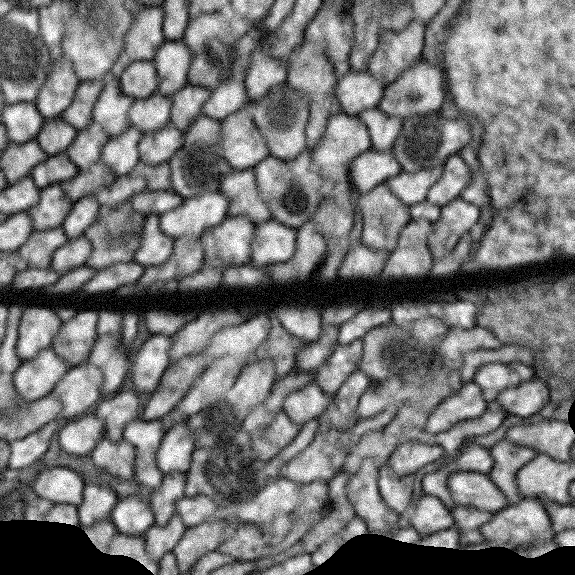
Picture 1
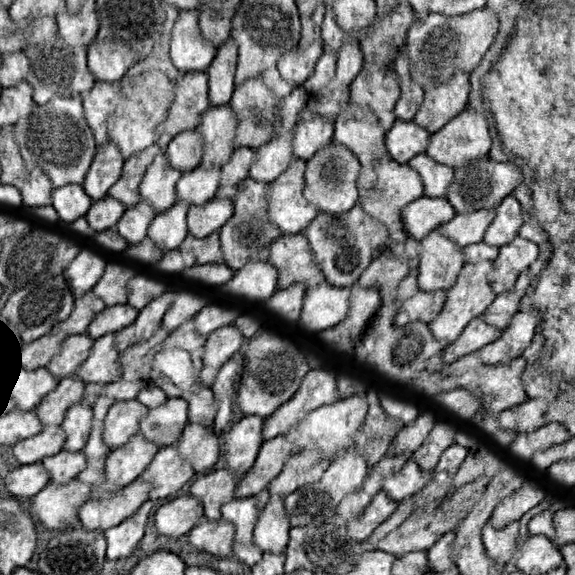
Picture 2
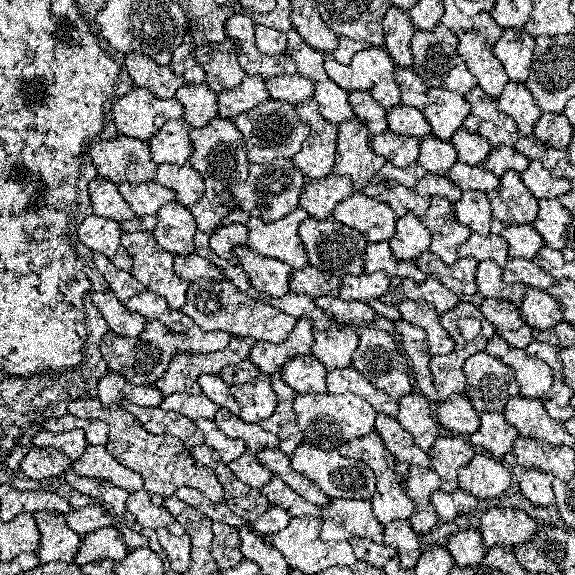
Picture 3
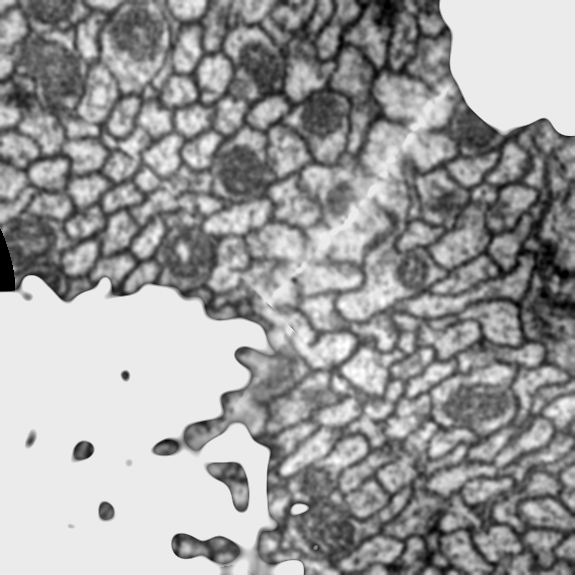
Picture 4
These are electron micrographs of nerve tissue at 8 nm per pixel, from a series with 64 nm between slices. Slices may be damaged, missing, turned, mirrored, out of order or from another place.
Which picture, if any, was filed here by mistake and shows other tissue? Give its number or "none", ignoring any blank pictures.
none

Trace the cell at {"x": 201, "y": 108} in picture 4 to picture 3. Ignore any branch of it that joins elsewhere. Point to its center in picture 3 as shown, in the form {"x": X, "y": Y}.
{"x": 403, "y": 120}

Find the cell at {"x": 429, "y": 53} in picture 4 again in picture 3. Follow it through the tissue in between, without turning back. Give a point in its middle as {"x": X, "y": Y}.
{"x": 146, "y": 73}

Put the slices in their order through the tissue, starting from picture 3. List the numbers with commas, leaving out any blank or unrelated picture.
3, 2, 1, 4

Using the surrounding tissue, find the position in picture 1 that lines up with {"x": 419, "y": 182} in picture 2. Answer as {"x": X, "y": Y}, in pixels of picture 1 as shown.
{"x": 367, "y": 136}

